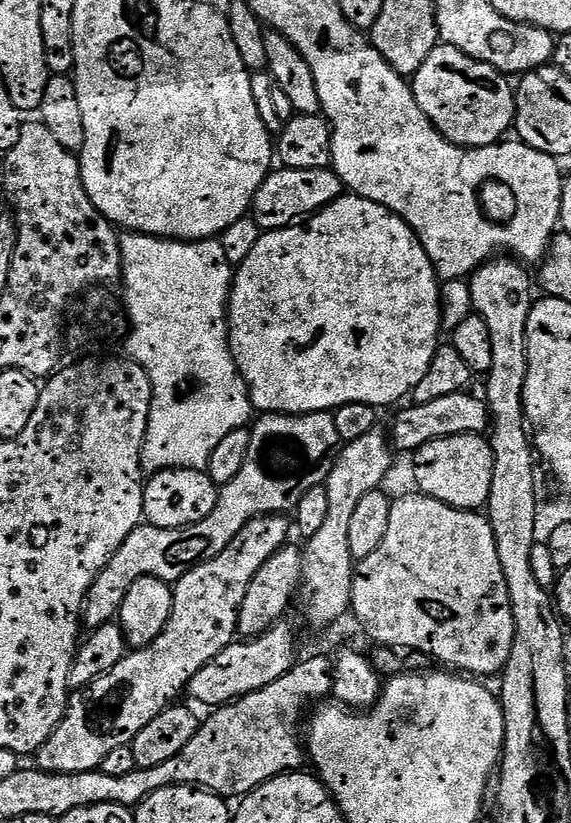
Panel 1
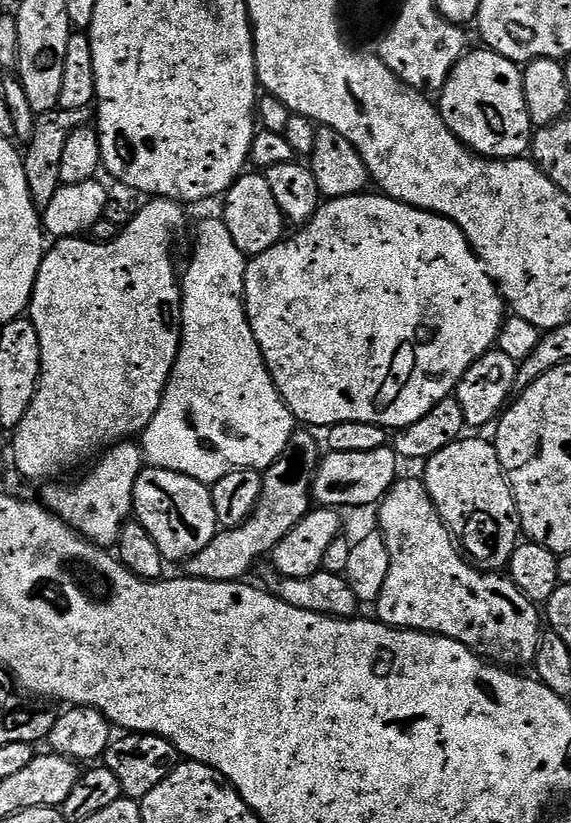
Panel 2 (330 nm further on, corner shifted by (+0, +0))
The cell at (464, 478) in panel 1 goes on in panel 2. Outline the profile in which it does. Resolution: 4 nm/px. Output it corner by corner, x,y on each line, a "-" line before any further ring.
468,439
456,440
446,446
446,450
438,450
438,454
431,456
423,465
422,479
428,497
458,541
463,555
477,565
496,570
499,564
500,567
507,565
522,532
516,514
516,500
500,465
495,443
491,439

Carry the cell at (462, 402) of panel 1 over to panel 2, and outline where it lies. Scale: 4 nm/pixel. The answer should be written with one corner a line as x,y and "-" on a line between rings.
385,446
378,450
366,450
362,454
338,454
328,452
321,459
320,466
316,470
316,479
312,482
312,495
315,503
320,506
327,506
332,510
345,510
344,508
364,508
367,504
375,505
384,499
384,495
392,489
398,479
396,473
398,457
395,448

